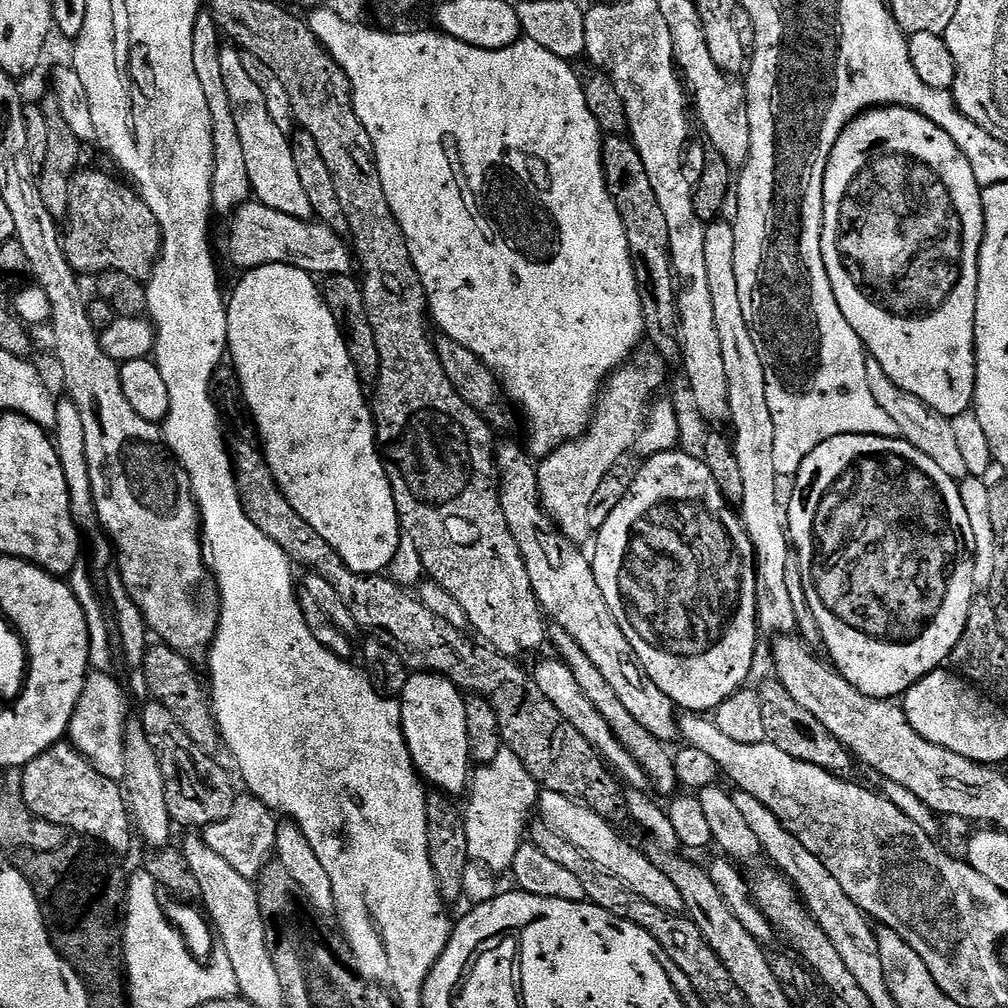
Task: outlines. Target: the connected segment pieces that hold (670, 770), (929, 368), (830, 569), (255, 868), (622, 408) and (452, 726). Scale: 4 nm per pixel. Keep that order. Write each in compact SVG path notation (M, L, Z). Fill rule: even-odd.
M553 627L550 632L550 640L556 643L559 659L563 660L568 668L574 674L574 678L578 678L578 686L582 686L582 694L586 694L586 698L590 698L590 702L594 702L594 710L598 710L598 714L602 714L602 718L606 718L606 726L610 726L610 730L614 730L614 738L618 738L618 742L622 742L622 746L626 746L626 750L630 750L630 754L638 762L638 766L642 766L644 773L648 775L648 784L656 787L662 795L672 798L677 795L678 781L676 779L676 765L673 757L668 756L665 745L658 738L654 738L654 734L650 734L650 730L646 730L646 726L642 726L642 722L637 722L630 714L630 710L626 710L626 706L622 706L622 702L618 702L618 694L614 694L610 684L606 682L606 678L602 678L598 668L594 666L594 662L590 662L590 658L586 658L586 654L578 646L578 642L574 642L574 638L570 638L570 634L563 628Z
M881 106L869 108L851 120L838 138L828 159L824 175L824 225L822 226L822 258L834 298L846 314L846 322L854 326L854 334L864 344L864 350L871 359L882 366L886 378L894 382L903 392L914 394L933 412L951 418L969 411L976 399L976 343L974 342L974 310L976 309L976 286L978 278L978 254L984 237L984 211L982 210L982 189L974 178L974 172L967 158L944 130L934 122L909 108Z
M891 436L830 438L804 459L795 474L794 483L792 497L786 500L786 527L794 545L794 556L800 564L807 607L817 620L824 648L828 652L827 659L840 676L862 694L879 700L903 697L923 676L937 671L943 665L940 663L943 660L945 663L951 657L958 638L962 638L962 630L966 630L966 618L974 599L974 530L970 530L970 518L966 515L966 506L962 506L959 483L943 473L931 458L926 458L926 454L922 454L922 450L915 448L910 441Z
M251 794L237 795L234 806L222 822L214 822L208 828L203 829L202 839L218 858L224 859L242 878L255 881L260 872L273 859L276 850L276 828L274 823L274 813L267 808L262 801L257 800Z
M655 354L639 356L621 364L604 381L587 432L543 457L536 469L540 503L560 533L570 542L580 542L576 540L584 540L588 535L589 539L593 535L594 530L590 526L590 498L594 498L602 478L614 471L619 465L616 463L631 448L637 447L640 433L648 423L650 405L653 403L652 392L658 391L664 384L665 361Z
M412 672L398 699L400 716L404 719L404 740L412 751L412 764L421 781L428 786L433 784L436 787L433 789L449 798L463 797L474 768L466 734L465 693L442 676Z

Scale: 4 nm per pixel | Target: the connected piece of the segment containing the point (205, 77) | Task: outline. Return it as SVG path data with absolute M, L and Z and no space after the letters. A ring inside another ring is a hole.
M201 11L194 22L194 71L198 74L198 82L202 82L202 94L206 94L206 106L210 110L212 123L212 207L216 212L231 214L240 205L249 203L252 183L246 174L246 160L242 158L242 142L238 139L238 128L234 126L234 114L230 114L230 100L226 98L226 82L222 79L220 65L221 47L222 33L211 12Z

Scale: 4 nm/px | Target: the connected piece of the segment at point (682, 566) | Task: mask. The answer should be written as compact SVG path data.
M680 451L659 452L643 461L645 464L637 470L636 476L634 472L631 477L626 498L618 502L614 514L610 514L610 518L606 518L606 522L595 533L596 549L590 552L590 559L598 590L602 590L602 598L606 598L610 614L614 614L614 622L618 622L622 634L626 634L626 642L630 642L632 655L644 669L644 675L654 682L654 686L658 686L658 690L662 690L662 694L672 699L677 709L688 714L712 714L722 702L726 702L726 698L747 685L744 683L747 682L748 675L752 672L752 663L756 660L756 566L748 531L744 529L741 517L719 492L705 461L699 455L691 456L688 452Z

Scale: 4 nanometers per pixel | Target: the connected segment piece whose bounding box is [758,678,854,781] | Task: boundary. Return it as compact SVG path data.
M769 678L764 685L759 685L758 691L767 743L778 746L778 750L790 754L790 758L796 758L798 762L808 762L810 766L818 766L818 770L826 770L826 774L834 778L847 781L853 779L852 753L842 746L842 742L838 742L838 738L834 738L834 734L830 734L830 730L826 730L826 726L822 726L822 722L818 722L818 718L814 718L814 714L810 714L810 710L803 709L798 706L798 702L794 702L794 698L790 698L790 693L780 680Z

